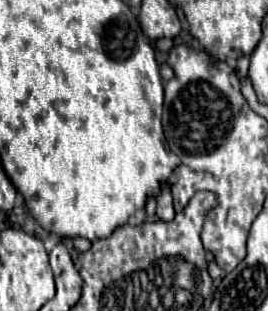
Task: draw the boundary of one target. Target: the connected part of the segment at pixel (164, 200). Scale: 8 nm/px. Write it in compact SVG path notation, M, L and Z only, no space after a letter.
M164 189L164 191L160 193L156 215L158 215L162 221L172 221L172 217L174 217L174 207L172 207L172 195L170 195L170 189Z

